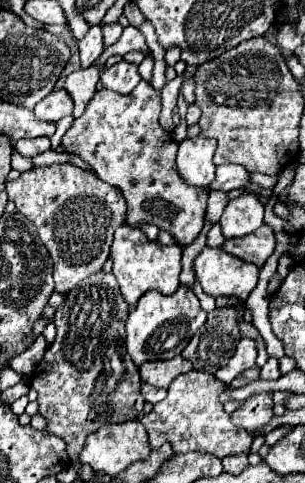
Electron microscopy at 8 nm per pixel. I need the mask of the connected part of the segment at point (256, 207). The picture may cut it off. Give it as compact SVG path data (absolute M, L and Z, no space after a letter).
M244 193L238 199L232 199L222 217L222 233L224 237L244 237L254 233L264 223L264 205L254 193Z

